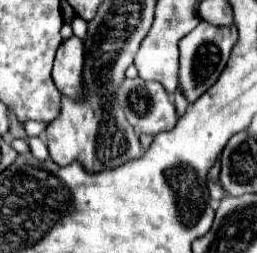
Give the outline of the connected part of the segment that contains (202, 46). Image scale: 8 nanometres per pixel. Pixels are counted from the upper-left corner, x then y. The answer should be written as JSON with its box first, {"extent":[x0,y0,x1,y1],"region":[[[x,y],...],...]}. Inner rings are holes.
{"extent":[178,22,238,104],"region":[[[200,22],[190,34],[186,34],[180,40],[180,72],[178,72],[178,80],[180,80],[180,90],[186,96],[186,100],[192,104],[196,102],[210,86],[214,86],[214,82],[218,80],[218,76],[222,74],[222,70],[226,68],[226,62],[230,58],[232,48],[238,42],[238,34],[236,34],[236,26],[212,26],[208,22]]]}

